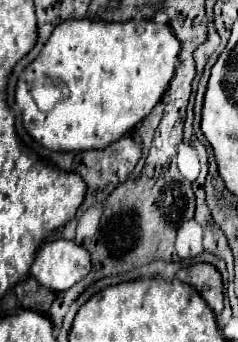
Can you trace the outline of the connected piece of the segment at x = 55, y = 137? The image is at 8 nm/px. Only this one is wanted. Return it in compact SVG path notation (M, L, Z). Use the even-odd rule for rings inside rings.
M66 19L52 31L44 51L22 71L16 85L16 103L24 113L26 131L44 147L52 151L86 151L108 147L128 131L132 131L160 101L176 69L176 55L180 51L180 41L168 25L158 25L150 19L130 19L124 23L92 21L92 19ZM40 75L62 77L70 89L70 95L60 103L54 103L48 111L38 109L36 99L32 97L32 79Z

